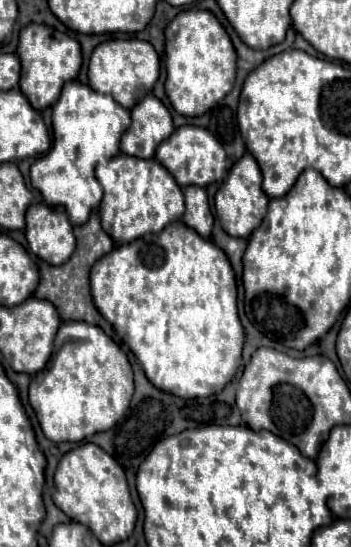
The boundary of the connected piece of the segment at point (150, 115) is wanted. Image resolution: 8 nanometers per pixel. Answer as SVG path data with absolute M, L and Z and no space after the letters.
M148 94L130 112L132 126L122 136L120 150L128 156L150 160L154 158L158 144L162 144L162 140L174 132L172 116L154 94Z

